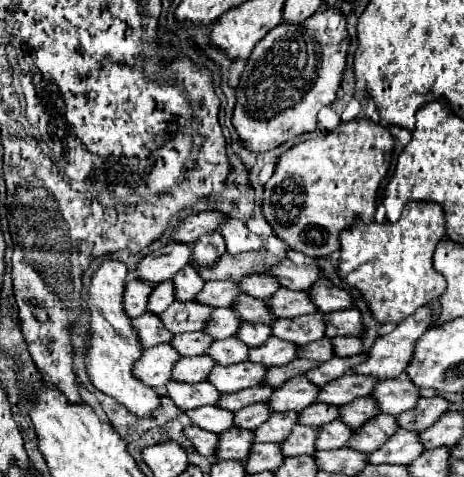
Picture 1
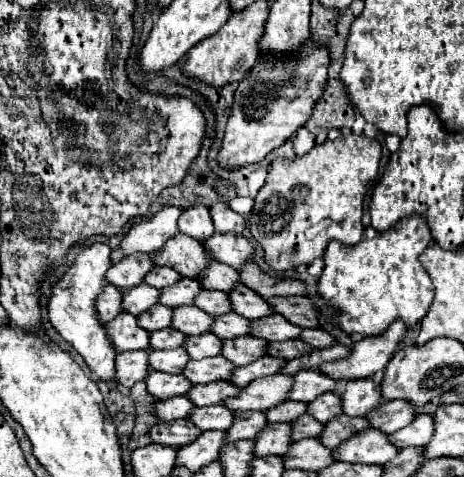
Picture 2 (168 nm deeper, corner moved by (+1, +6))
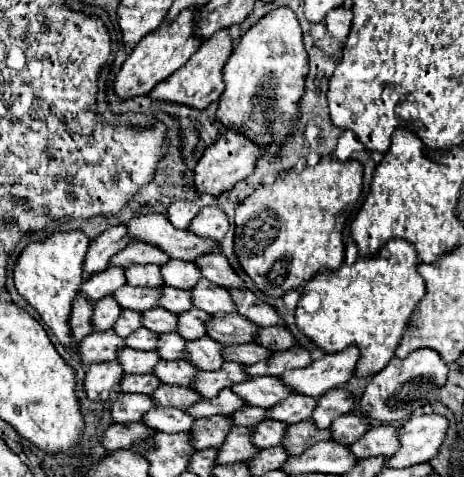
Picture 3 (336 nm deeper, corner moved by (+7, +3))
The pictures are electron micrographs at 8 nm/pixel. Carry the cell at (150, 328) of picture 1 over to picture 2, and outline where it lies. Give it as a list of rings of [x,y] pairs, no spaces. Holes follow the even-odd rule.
[[[120,313],[114,321],[106,323],[106,333],[110,343],[118,353],[132,349],[148,349],[150,333],[136,325],[136,317],[130,313]]]

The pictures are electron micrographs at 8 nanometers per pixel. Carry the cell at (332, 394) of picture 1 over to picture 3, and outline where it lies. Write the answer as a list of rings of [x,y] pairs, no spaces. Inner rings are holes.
[[[260,376],[260,378],[250,378],[244,384],[234,384],[232,390],[242,398],[248,400],[250,406],[260,406],[260,408],[272,408],[280,404],[280,400],[288,398],[294,394],[292,388],[288,388],[280,378],[276,376]]]

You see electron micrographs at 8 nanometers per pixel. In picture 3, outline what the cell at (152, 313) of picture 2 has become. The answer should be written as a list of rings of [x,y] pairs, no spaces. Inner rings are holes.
[[[124,310],[118,318],[118,322],[114,324],[114,330],[120,332],[122,338],[126,338],[132,332],[136,332],[140,326],[142,326],[142,314],[136,310]]]

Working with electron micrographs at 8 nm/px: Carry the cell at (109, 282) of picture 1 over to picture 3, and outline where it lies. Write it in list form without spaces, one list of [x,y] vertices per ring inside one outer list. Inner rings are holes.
[[[54,232],[44,244],[30,244],[22,250],[14,266],[14,284],[16,290],[26,298],[26,302],[40,314],[44,324],[56,334],[56,338],[70,348],[74,354],[80,354],[80,342],[74,342],[70,330],[70,312],[72,302],[82,286],[84,260],[90,250],[90,240],[74,232]]]

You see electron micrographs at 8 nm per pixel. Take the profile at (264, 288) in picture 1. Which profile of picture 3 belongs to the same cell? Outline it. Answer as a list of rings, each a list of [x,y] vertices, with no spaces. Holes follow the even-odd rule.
[[[170,260],[162,268],[164,284],[180,290],[190,290],[196,286],[196,282],[202,278],[202,270],[198,264],[186,262],[186,260]]]

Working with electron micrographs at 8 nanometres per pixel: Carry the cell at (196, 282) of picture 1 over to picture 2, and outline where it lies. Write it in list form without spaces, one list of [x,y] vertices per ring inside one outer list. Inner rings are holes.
[[[154,267],[148,275],[146,275],[146,281],[150,287],[156,287],[156,289],[164,289],[164,287],[170,287],[174,283],[178,283],[182,277],[178,271],[170,269],[170,267]]]

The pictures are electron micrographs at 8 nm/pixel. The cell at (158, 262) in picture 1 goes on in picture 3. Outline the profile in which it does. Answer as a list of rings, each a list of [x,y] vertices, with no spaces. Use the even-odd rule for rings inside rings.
[[[112,266],[112,268],[106,268],[104,272],[94,274],[90,280],[86,280],[82,292],[88,294],[88,298],[92,302],[96,302],[96,300],[100,300],[104,296],[110,296],[112,292],[116,292],[124,284],[126,284],[124,268],[122,266]]]

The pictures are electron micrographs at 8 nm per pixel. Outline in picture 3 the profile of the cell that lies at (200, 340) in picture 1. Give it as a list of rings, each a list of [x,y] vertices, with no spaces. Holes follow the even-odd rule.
[[[138,328],[136,332],[132,332],[132,336],[126,338],[126,344],[136,350],[156,350],[158,334],[148,328]]]

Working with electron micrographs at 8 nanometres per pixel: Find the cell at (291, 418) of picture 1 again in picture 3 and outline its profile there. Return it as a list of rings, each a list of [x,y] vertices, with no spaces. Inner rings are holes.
[[[210,416],[196,420],[196,428],[192,430],[192,434],[196,436],[196,450],[204,450],[210,446],[220,448],[232,426],[234,422],[230,416]]]

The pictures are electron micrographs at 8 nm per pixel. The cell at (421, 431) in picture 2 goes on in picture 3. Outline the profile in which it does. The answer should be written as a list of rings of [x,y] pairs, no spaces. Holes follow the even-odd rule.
[[[374,426],[370,432],[366,432],[364,438],[360,438],[356,444],[352,444],[352,452],[358,458],[370,458],[370,456],[392,456],[400,448],[400,426]]]

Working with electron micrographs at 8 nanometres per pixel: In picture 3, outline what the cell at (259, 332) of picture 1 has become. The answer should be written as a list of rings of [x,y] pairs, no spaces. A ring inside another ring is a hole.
[[[192,308],[192,312],[182,312],[180,314],[180,328],[178,332],[182,336],[186,336],[186,340],[198,340],[198,338],[204,338],[206,336],[206,322],[210,320],[212,316],[198,310],[198,308]]]

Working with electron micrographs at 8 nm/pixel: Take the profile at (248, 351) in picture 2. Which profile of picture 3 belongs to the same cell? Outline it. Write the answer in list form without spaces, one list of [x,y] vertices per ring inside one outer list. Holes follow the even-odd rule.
[[[204,336],[200,340],[194,340],[192,344],[188,344],[192,348],[192,364],[200,364],[200,370],[218,370],[224,364],[224,344],[220,344],[218,340]]]

